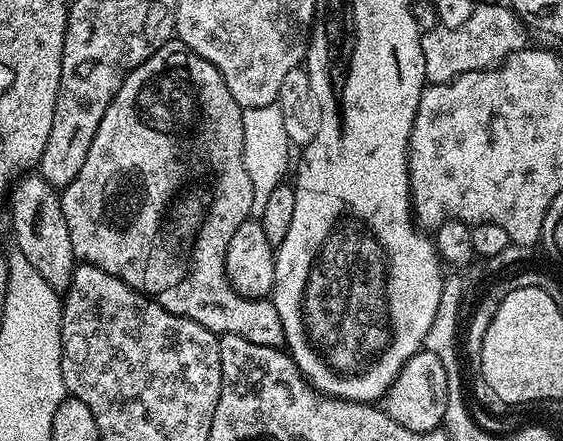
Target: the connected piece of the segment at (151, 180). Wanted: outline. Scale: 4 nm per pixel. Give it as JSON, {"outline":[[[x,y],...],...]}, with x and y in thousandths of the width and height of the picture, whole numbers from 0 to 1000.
{"outline":[[[306,84],[293,102],[286,102],[286,111],[279,111],[279,120],[266,125],[222,175],[194,247],[187,247],[179,283],[172,283],[172,311],[165,311],[165,329],[158,329],[158,349],[151,356],[151,374],[144,374],[144,392],[130,401],[121,424],[110,426],[107,460],[123,515],[130,574],[140,596],[172,601],[187,610],[187,619],[201,619],[201,628],[218,633],[238,660],[274,678],[279,692],[286,692],[300,710],[350,728],[350,737],[364,737],[364,746],[371,746],[380,760],[419,760],[435,764],[435,773],[449,773],[449,782],[501,789],[503,748],[487,685],[480,676],[428,673],[428,664],[414,655],[400,610],[400,578],[414,528],[421,528],[421,510],[448,494],[455,476],[449,410],[442,410],[442,392],[432,363],[432,256],[433,245],[425,240],[414,211],[407,211],[407,193],[400,193],[400,175],[393,175],[389,159],[371,138],[364,138],[364,129],[337,116],[318,86]]]}

